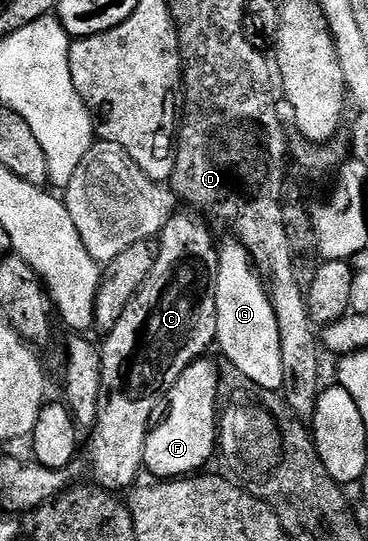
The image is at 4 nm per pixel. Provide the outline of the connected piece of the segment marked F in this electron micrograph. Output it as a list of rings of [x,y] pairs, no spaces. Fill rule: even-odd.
[[[208,360],[189,364],[165,396],[165,409],[145,440],[143,464],[155,480],[174,480],[202,471],[217,450],[217,407],[220,367]]]

